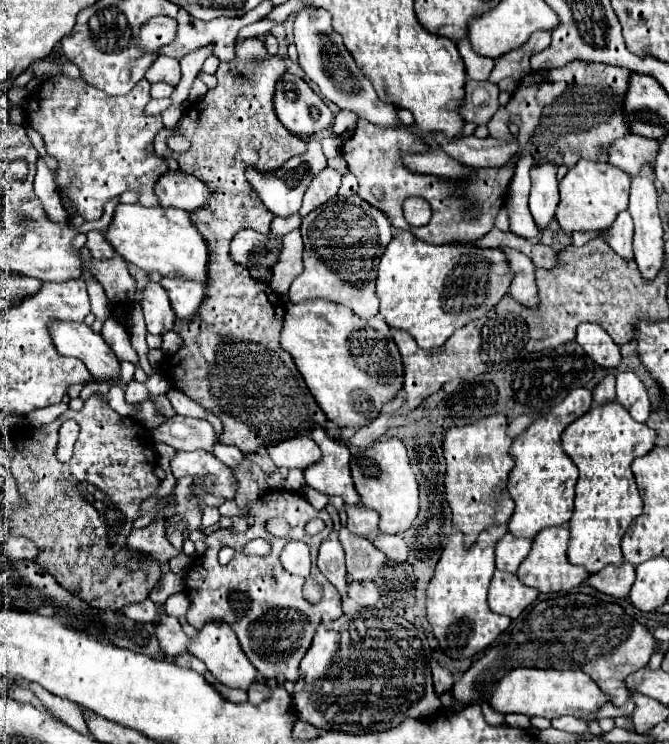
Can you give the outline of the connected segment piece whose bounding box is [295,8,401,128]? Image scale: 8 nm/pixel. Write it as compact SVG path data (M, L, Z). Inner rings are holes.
M305 8L295 18L295 46L299 50L299 64L305 70L307 78L319 86L319 92L337 104L341 110L351 110L359 118L367 118L379 126L401 126L397 120L397 110L391 104L379 100L373 84L357 68L353 56L347 52L341 36L331 28L329 12Z

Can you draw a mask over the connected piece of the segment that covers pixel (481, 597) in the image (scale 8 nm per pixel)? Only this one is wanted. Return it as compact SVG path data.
M493 526L481 534L481 538L467 550L463 546L463 536L455 532L449 544L441 552L435 574L427 586L427 620L439 640L441 650L453 658L463 660L487 648L509 624L509 616L499 616L487 606L487 588L495 572L495 542L507 532L507 526Z

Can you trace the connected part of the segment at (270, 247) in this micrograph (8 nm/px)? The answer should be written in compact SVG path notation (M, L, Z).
M241 230L231 242L229 256L233 258L233 262L245 268L255 266L255 264L271 268L277 262L279 252L281 248L273 238L263 236L255 230Z

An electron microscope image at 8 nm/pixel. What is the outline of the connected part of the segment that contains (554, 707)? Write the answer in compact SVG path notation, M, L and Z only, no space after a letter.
M517 668L511 670L503 680L497 682L493 696L491 696L491 708L501 714L525 714L529 718L543 716L543 718L559 718L559 716L575 716L583 718L585 722L595 720L595 712L611 702L611 698L605 698L605 692L599 690L599 686L581 670L539 670L539 668Z

